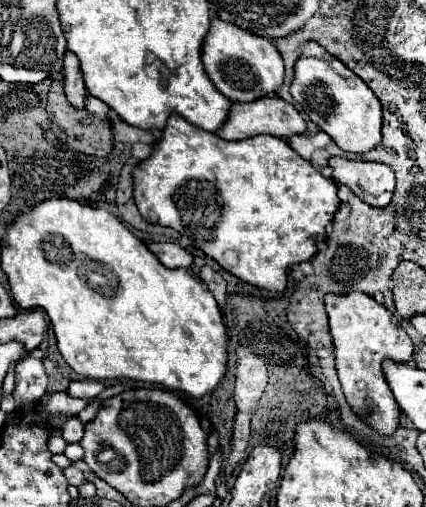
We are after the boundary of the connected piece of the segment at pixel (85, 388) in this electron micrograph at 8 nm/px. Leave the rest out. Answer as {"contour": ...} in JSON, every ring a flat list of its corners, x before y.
{"contour":[[84,379,84,381,72,381,70,387,68,387,68,395,80,397,80,399,94,399,94,397,98,397,104,389,106,389,106,387,104,387,100,381]]}

